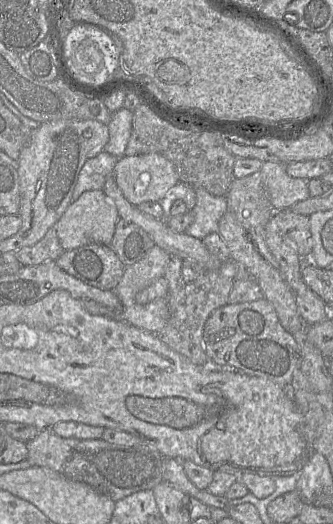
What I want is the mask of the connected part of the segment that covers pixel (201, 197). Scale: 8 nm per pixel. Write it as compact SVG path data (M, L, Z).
M203 187L193 188L196 194L196 204L192 209L194 220L184 233L202 241L206 235L219 232L219 219L227 212L227 202L225 196L213 196Z

